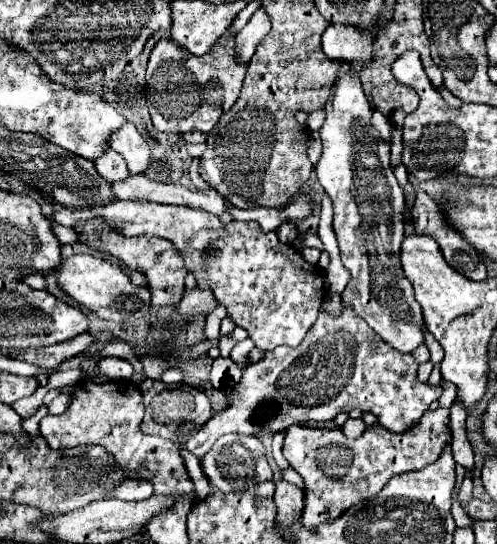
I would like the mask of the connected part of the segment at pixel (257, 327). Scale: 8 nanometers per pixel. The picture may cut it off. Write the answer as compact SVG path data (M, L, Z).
M115 201L105 207L95 207L95 209L55 209L53 219L59 225L73 227L81 219L107 219L115 223L115 227L125 233L125 235L157 235L165 237L175 247L181 251L187 269L193 273L197 279L199 289L211 289L213 297L217 299L219 305L227 309L227 317L235 321L237 327L243 327L249 337L255 341L255 347L261 351L271 351L279 345L287 347L297 347L311 325L317 321L317 315L321 311L321 303L325 297L325 279L323 271L311 263L307 263L301 253L289 245L281 243L279 237L271 231L265 233L257 221L231 221L223 225L219 217L213 213L201 211L201 209L191 209L191 207L179 207L179 205L161 205L161 203L151 203L151 201Z

